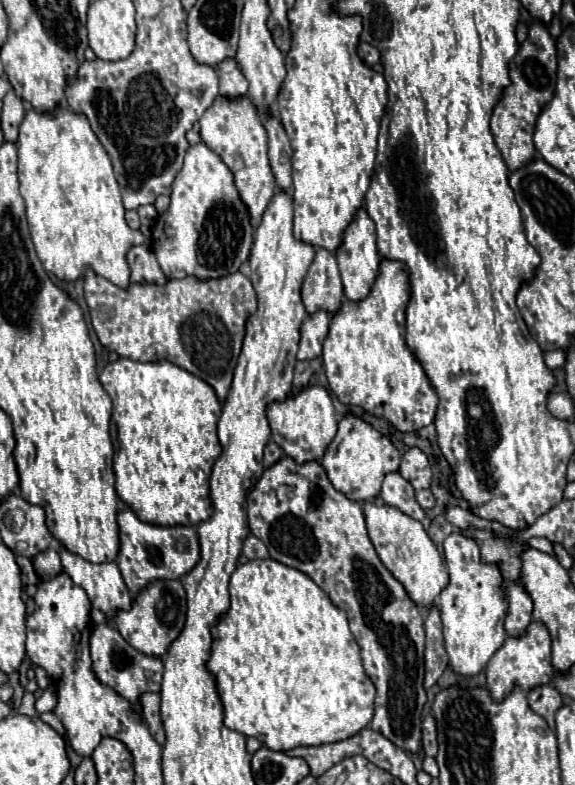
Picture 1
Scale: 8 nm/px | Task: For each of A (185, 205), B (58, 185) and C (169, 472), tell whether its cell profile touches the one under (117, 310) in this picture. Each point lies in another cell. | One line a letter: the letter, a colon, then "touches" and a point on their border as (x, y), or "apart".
A: touches (204, 280)
B: touches (106, 279)
C: touches (179, 367)

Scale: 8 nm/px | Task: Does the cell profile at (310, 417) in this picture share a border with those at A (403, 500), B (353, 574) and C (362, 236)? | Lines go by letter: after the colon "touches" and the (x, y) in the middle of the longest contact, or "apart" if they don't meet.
A: apart
B: touches (301, 463)
C: apart

